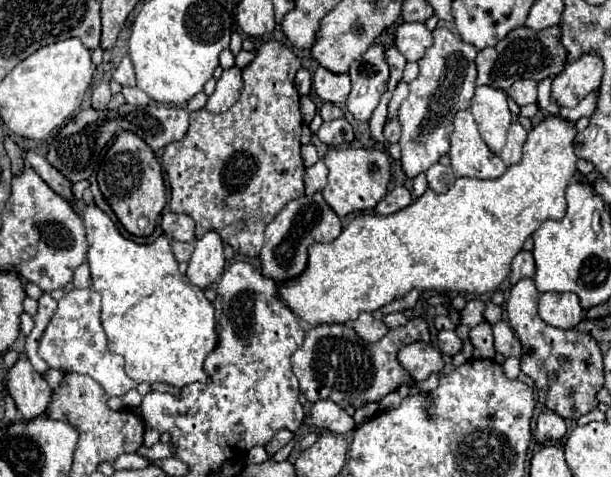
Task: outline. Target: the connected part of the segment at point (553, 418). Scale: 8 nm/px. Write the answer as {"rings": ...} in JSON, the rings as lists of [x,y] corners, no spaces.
{"rings":[[[548,410],[542,412],[536,420],[536,440],[538,442],[548,442],[548,440],[560,440],[566,434],[566,422],[562,416],[558,416],[556,412]]]}

